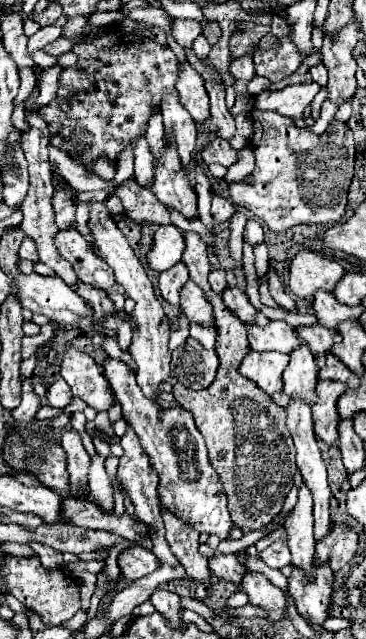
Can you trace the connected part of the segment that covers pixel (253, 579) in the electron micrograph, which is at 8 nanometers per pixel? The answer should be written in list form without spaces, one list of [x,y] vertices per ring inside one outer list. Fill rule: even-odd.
[[[247,572],[241,582],[241,590],[249,596],[249,604],[263,608],[269,622],[279,622],[285,616],[285,594],[273,586],[263,574]]]

